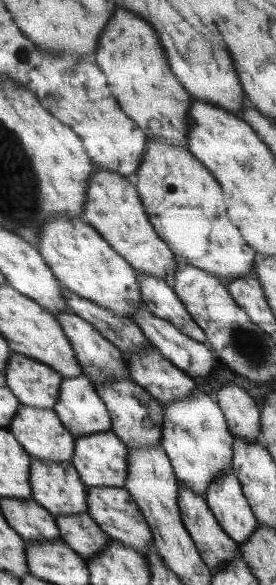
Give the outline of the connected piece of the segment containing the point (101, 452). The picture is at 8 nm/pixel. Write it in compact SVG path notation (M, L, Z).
M111 431L73 438L71 465L86 488L105 486L124 489L128 470L127 448Z

